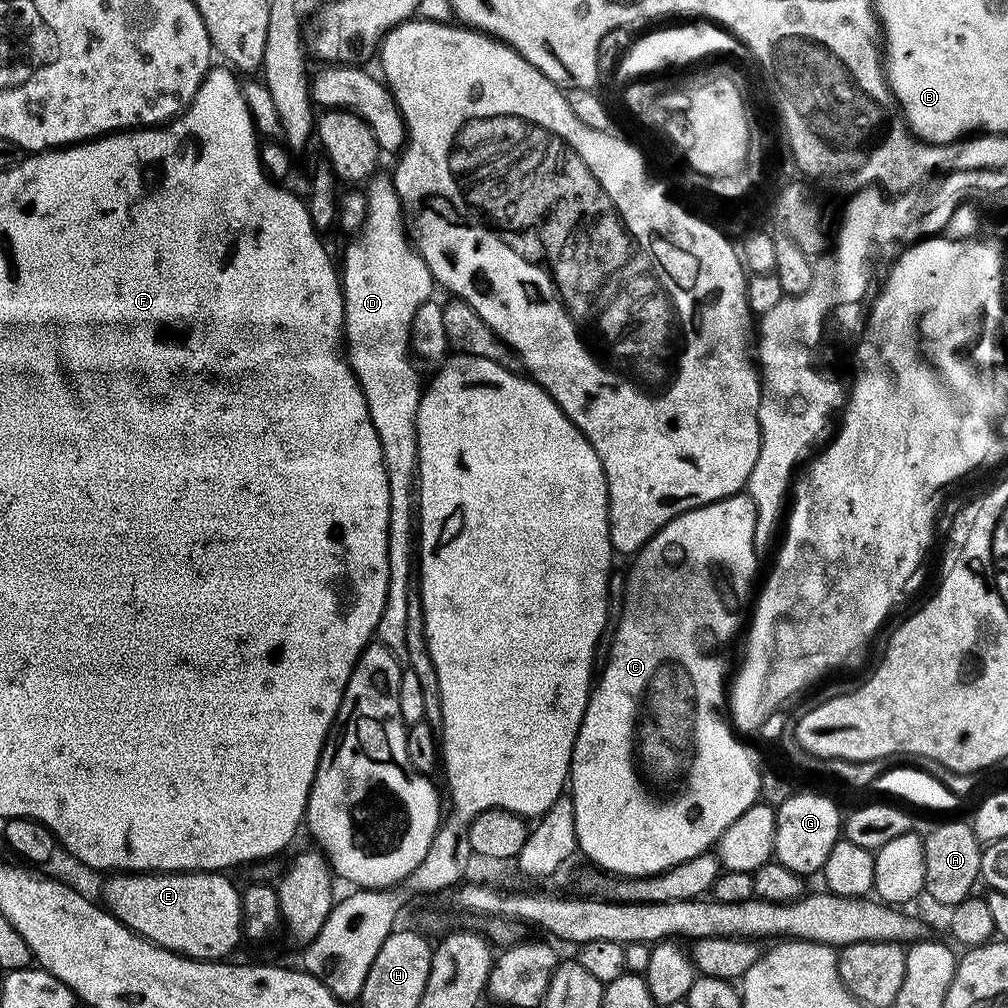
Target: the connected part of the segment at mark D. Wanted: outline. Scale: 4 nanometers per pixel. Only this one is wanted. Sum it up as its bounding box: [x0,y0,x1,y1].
[342,174,434,650]

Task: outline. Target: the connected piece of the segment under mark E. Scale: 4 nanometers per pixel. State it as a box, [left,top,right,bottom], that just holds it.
[103,872,242,962]

